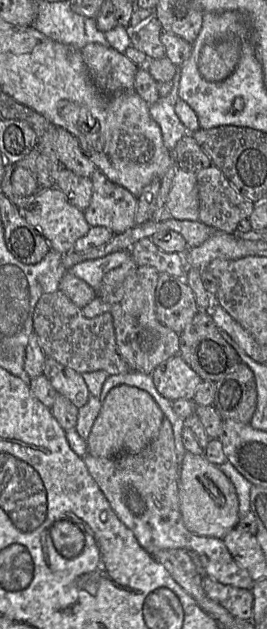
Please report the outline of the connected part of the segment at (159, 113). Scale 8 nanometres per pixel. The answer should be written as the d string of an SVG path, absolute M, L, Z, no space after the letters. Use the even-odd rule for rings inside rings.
M177 66L170 93L149 106L150 115L160 126L164 145L170 151L183 136L191 134L175 112L175 104L179 99L180 70L181 67Z

